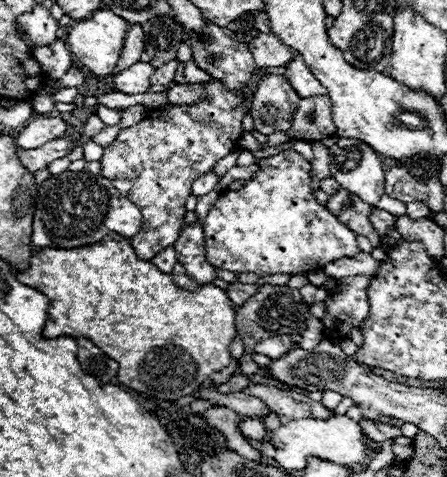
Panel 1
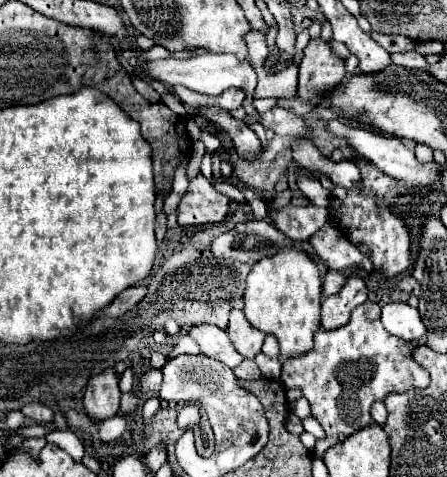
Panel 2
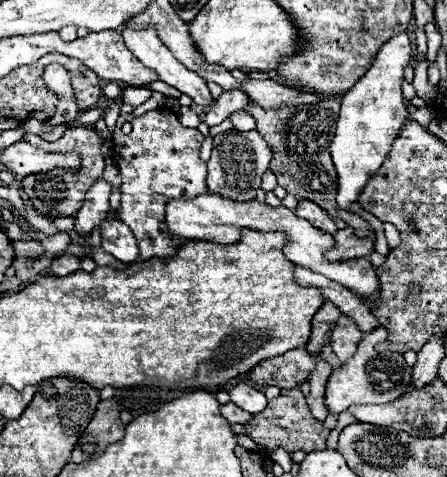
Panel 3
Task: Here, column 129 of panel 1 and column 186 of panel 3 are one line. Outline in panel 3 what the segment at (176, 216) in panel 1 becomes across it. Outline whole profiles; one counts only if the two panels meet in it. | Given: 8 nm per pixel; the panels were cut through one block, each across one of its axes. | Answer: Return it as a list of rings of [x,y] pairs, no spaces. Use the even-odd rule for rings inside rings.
[[[170,108],[150,110],[140,118],[130,114],[118,116],[116,130],[114,130],[114,160],[122,174],[122,202],[116,210],[118,220],[126,222],[140,248],[140,260],[150,258],[164,258],[174,254],[178,246],[182,246],[182,238],[166,234],[164,226],[164,208],[170,198],[194,198],[194,194],[204,194],[206,188],[206,162],[200,160],[198,150],[202,146],[204,136],[180,124],[178,116]],[[122,124],[132,124],[132,134],[122,134]]]

